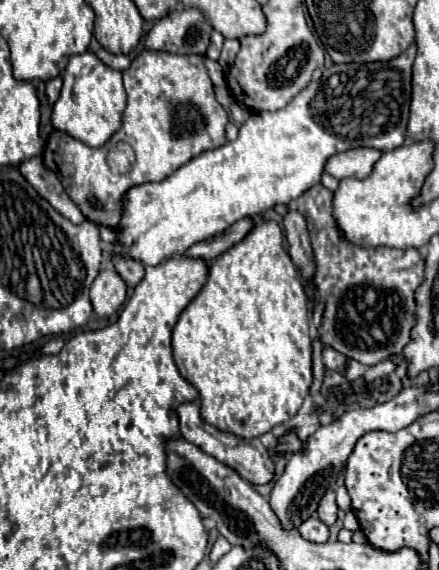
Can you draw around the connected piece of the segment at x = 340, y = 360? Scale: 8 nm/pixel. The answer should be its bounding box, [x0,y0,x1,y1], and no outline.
[323,347,347,373]

